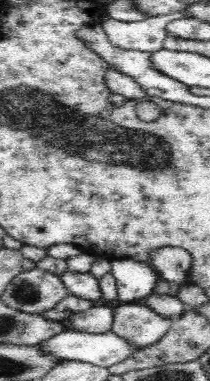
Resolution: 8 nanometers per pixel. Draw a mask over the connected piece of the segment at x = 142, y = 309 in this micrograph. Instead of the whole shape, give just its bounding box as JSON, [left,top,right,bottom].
[111,302,171,349]

